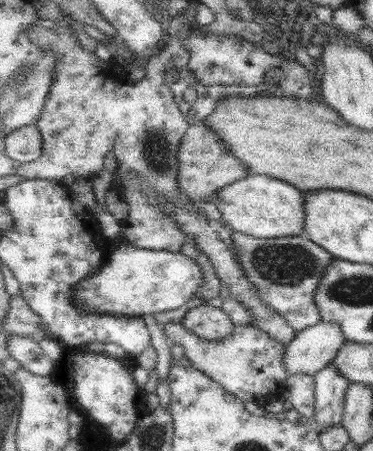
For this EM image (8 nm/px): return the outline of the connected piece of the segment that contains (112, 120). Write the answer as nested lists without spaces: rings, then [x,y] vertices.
[[[32,25],[28,32],[41,48],[53,48],[59,67],[53,93],[37,124],[44,135],[43,155],[37,161],[22,164],[18,175],[27,180],[61,182],[69,175],[78,178],[98,174],[105,169],[109,153],[114,153],[119,163],[116,169],[118,177],[138,173],[163,192],[169,201],[185,201],[187,198],[179,189],[180,149],[192,126],[165,79],[167,70],[190,66],[192,54],[186,49],[184,37],[169,35],[161,54],[150,59],[147,75],[139,83],[131,83],[123,73],[123,66],[101,61],[73,34],[58,34],[53,28],[37,25]]]

